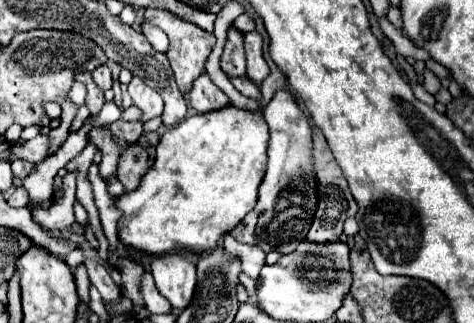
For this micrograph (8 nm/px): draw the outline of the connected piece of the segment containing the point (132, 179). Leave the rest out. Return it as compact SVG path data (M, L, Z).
M137 143L129 145L121 157L119 157L119 167L117 167L117 177L119 181L125 185L125 191L131 191L139 185L141 175L149 169L149 157L147 151L143 147L139 147Z

